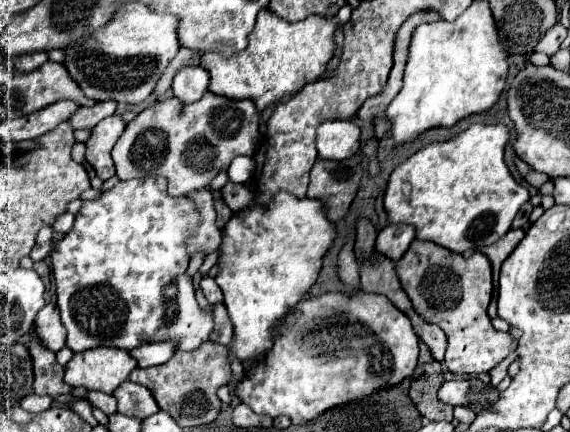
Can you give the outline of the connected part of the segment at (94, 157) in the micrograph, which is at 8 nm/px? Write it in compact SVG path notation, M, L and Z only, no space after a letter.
M111 115L91 131L91 139L87 141L87 161L97 171L97 177L103 181L115 175L111 149L113 149L113 143L121 137L123 129L125 129L123 119L119 115Z

